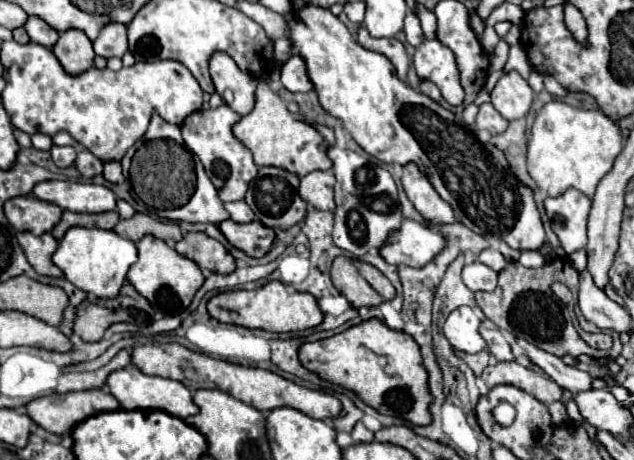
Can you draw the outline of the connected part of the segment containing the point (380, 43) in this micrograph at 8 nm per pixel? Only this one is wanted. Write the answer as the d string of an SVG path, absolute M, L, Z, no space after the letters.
M365 26L359 28L359 36L357 36L357 42L367 48L367 50L373 50L373 52L379 52L383 56L387 56L391 60L391 64L395 66L395 72L397 72L397 78L399 80L405 80L407 76L407 70L409 70L409 58L407 58L407 52L405 52L405 46L397 40L397 38L371 38L365 30Z

